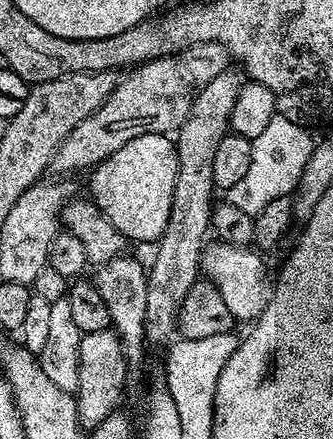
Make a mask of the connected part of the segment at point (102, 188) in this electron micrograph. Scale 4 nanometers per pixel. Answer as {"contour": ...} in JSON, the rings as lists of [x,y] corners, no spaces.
{"contour":[[[167,134],[140,135],[140,139],[124,143],[120,151],[112,151],[108,159],[94,166],[89,174],[89,196],[127,242],[156,243],[168,227],[177,170],[178,153],[174,149],[174,141]]]}

